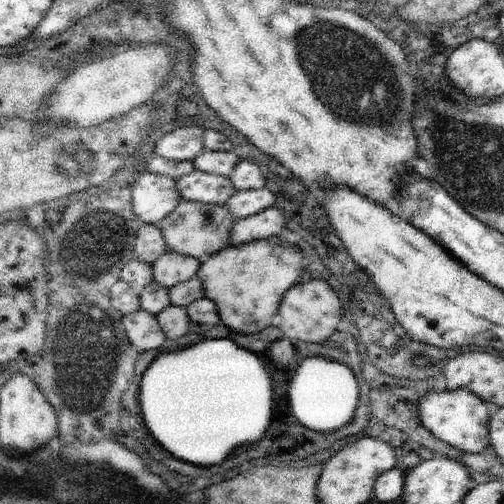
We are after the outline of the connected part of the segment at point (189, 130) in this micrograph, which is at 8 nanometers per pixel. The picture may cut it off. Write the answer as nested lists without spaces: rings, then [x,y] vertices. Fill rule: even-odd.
[[[200,126],[181,127],[166,134],[155,146],[154,155],[176,160],[194,161],[204,152],[203,135]]]

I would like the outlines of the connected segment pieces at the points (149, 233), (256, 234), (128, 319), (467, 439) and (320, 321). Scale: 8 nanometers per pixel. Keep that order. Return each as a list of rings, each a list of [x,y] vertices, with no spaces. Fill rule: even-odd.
[[[143,223],[135,236],[133,259],[152,265],[168,251],[162,232],[154,223]]]
[[[271,207],[246,219],[238,219],[230,238],[231,245],[279,237],[284,228],[287,228],[287,216],[280,208]]]
[[[139,309],[130,315],[124,315],[122,323],[126,328],[127,338],[141,352],[160,348],[165,342],[165,335],[158,327],[157,319],[144,310]]]
[[[466,388],[445,391],[438,394],[434,390],[426,392],[418,402],[418,416],[421,424],[435,437],[453,448],[466,453],[485,453],[490,449],[490,410],[476,394]]]
[[[311,280],[304,284],[295,285],[282,298],[278,315],[280,315],[280,330],[288,338],[298,338],[298,340],[308,340],[308,342],[324,342],[328,340],[334,332],[338,322],[344,316],[344,308],[336,296],[336,292],[322,280]]]

